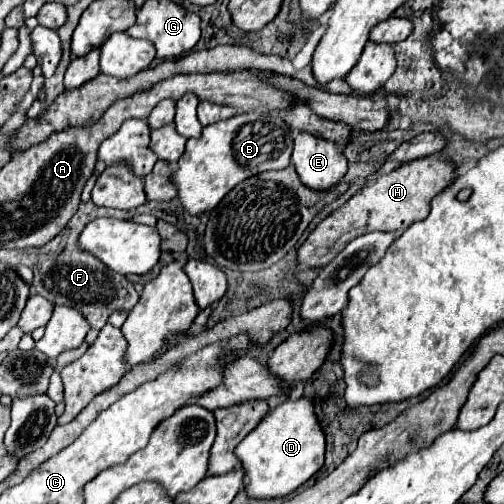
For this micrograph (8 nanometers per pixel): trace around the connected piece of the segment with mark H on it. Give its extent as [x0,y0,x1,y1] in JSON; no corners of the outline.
[297,156,455,268]

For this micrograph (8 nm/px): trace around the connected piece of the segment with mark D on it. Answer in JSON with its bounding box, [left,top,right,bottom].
[235,400,325,500]

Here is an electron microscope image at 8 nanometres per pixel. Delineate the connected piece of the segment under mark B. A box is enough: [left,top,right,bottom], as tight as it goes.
[171,112,293,216]

